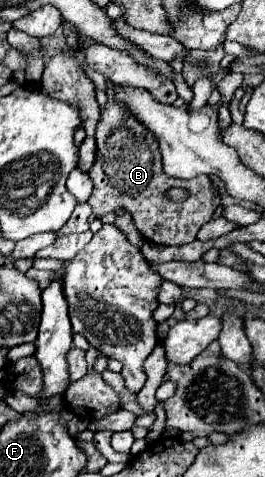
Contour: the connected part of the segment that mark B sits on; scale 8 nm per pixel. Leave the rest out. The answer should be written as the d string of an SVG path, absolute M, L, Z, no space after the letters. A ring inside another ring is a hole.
M106 80L106 96L108 104L106 108L102 108L96 126L96 160L88 170L94 182L92 194L88 198L92 214L96 218L102 218L104 214L122 208L134 218L138 232L154 244L182 246L192 242L198 230L212 220L214 210L220 204L220 194L212 188L208 176L198 176L190 180L166 176L162 170L162 156L154 134L114 100L114 84L110 80ZM174 186L188 192L188 198L184 202L174 202L166 196L168 190Z

